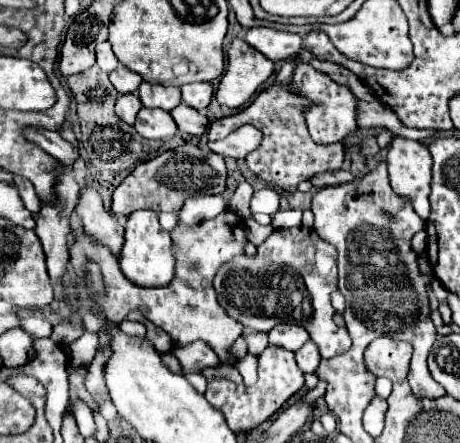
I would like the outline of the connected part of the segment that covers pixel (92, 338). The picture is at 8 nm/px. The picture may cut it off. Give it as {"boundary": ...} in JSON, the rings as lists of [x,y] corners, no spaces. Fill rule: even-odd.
{"boundary":[[[84,332],[84,336],[74,340],[70,344],[70,348],[72,348],[70,362],[74,368],[82,368],[82,366],[90,364],[96,354],[96,348],[98,348],[98,332]]]}

